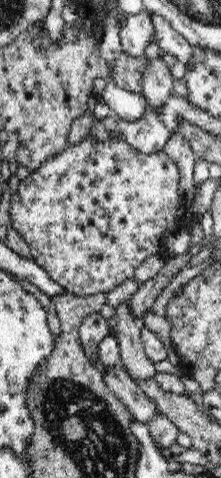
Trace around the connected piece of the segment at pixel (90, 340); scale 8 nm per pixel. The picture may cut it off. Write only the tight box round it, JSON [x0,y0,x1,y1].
[79,312,111,365]

